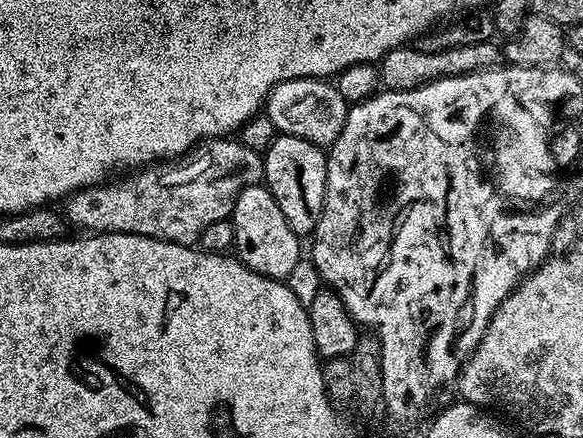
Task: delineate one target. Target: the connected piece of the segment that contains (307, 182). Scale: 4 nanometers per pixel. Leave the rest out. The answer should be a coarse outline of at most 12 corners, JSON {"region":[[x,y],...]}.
{"region":[[277,134],[263,152],[268,191],[286,225],[315,231],[328,157],[302,137]]}

